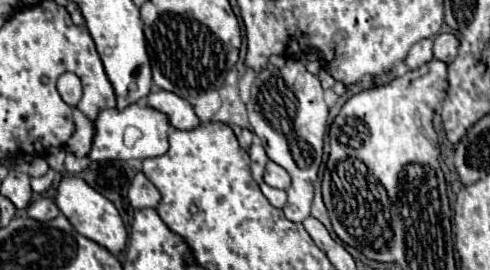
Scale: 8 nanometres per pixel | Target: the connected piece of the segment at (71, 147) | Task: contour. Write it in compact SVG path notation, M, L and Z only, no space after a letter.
M74 106L74 124L76 124L76 130L74 134L70 136L70 140L64 144L64 148L68 152L72 152L74 156L82 158L82 156L88 156L90 148L92 148L92 122Z

